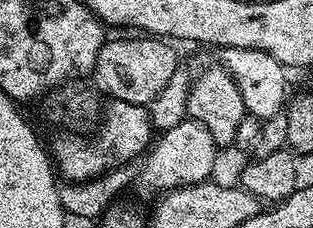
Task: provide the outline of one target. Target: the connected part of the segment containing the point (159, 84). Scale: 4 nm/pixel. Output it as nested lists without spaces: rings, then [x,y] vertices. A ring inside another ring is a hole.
[[[131,34],[128,36],[131,36],[128,40],[104,39],[101,50],[97,50],[97,62],[93,76],[94,79],[99,79],[100,86],[115,99],[112,101],[123,106],[128,106],[127,104],[147,106],[150,105],[153,98],[157,98],[157,94],[161,94],[161,90],[165,90],[165,86],[169,86],[173,74],[180,71],[179,56],[175,53],[176,45],[166,39],[156,38],[150,34]]]

